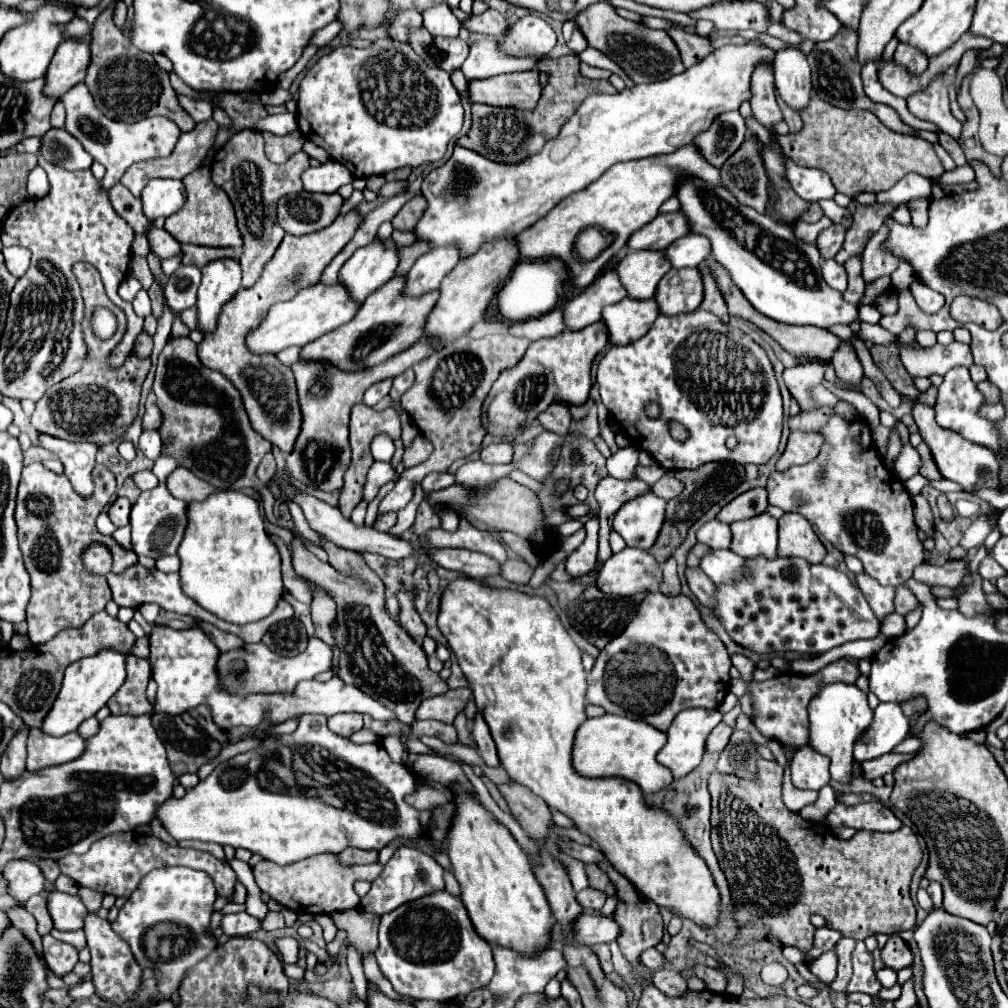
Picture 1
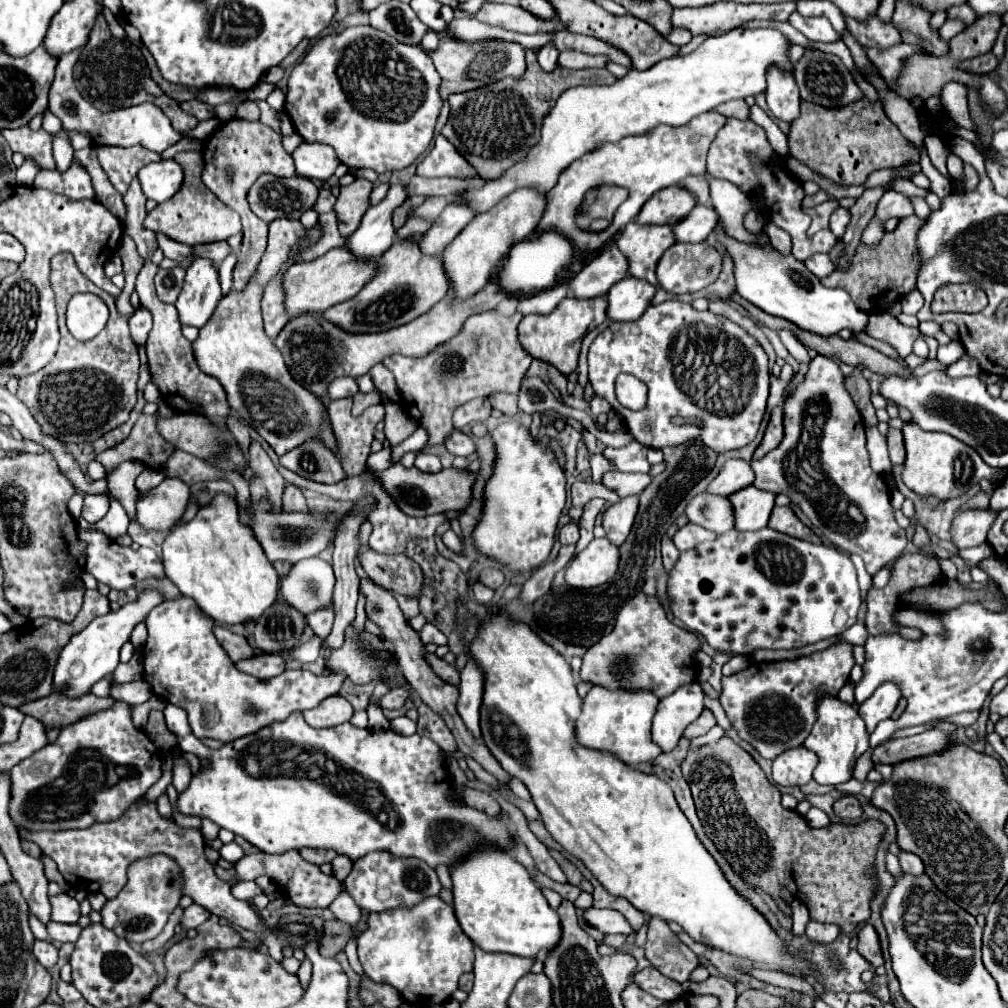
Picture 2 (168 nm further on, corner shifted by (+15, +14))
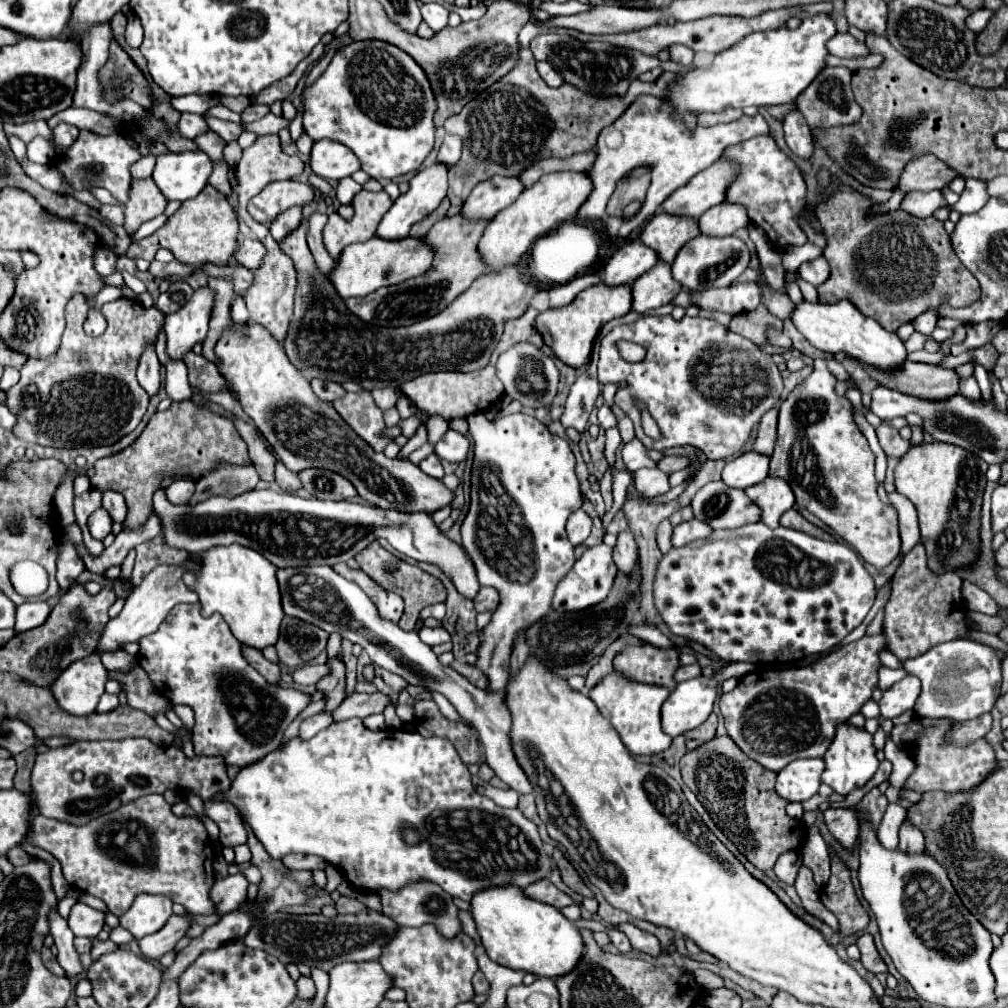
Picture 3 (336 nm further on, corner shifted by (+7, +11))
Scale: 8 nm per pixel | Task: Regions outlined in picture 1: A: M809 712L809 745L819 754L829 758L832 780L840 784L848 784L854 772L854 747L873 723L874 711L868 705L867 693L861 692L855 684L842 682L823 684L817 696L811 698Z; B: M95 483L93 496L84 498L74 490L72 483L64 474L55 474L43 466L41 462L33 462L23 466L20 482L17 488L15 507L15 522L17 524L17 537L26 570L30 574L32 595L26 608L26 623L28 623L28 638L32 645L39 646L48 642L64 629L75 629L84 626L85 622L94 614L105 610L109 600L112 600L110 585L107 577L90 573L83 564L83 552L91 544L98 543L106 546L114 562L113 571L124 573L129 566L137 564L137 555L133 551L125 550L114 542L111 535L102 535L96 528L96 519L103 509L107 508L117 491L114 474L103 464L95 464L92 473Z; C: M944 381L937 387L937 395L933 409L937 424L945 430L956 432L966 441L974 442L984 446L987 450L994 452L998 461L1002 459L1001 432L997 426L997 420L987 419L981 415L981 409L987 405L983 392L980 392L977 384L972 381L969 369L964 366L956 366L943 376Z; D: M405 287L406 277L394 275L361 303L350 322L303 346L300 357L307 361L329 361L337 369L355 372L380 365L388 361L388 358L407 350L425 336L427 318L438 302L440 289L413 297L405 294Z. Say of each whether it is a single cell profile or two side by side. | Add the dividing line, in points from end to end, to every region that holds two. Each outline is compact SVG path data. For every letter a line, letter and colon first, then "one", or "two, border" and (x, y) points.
A: one
B: one
C: one
D: one

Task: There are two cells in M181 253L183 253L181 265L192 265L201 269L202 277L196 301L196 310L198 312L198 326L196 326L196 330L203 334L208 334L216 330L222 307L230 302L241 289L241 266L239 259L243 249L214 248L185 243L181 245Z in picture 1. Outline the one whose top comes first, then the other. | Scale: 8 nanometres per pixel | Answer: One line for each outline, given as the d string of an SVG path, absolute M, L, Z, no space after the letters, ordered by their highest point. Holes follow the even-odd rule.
M185 243L181 245L181 253L183 253L181 265L192 265L201 269L217 259L231 258L233 260L239 260L243 249L214 248Z
M217 259L201 268L201 273L196 301L196 330L208 334L216 330L222 307L241 289L241 266L239 260Z

